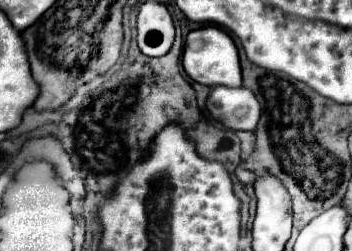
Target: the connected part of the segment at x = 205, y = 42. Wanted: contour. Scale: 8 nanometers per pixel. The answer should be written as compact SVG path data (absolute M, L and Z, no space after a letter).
M214 25L188 33L182 65L184 65L184 71L196 83L202 83L202 85L208 85L208 87L216 87L216 85L242 87L242 71L240 71L238 49L236 49L234 41L230 39L230 35L224 33L222 29L214 27Z

